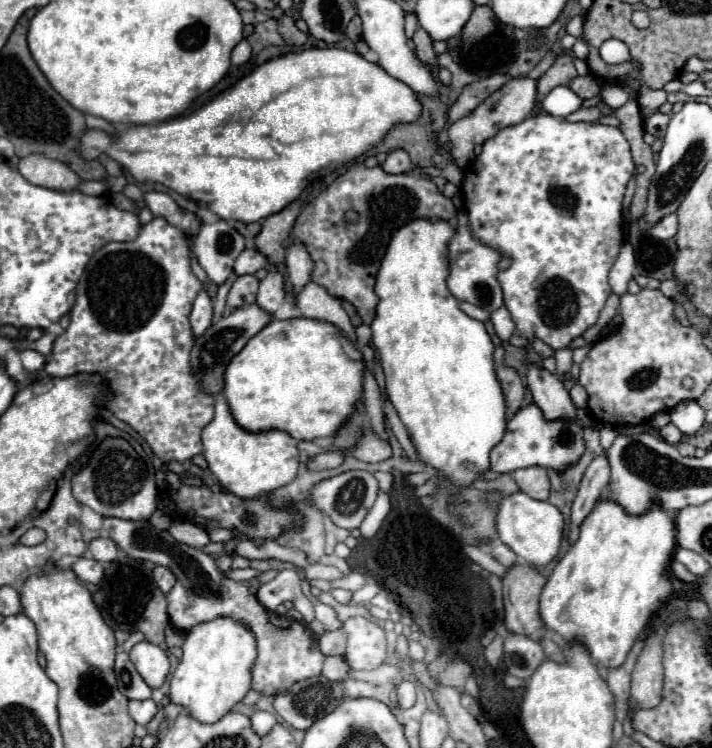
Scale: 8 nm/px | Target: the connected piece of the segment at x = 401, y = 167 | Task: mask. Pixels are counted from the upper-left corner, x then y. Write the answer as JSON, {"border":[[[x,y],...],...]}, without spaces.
{"border":[[[393,150],[387,160],[383,162],[383,170],[389,174],[403,174],[411,170],[411,162],[409,162],[409,154],[405,150]]]}

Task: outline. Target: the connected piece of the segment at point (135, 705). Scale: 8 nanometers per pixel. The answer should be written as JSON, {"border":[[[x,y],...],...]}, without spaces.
{"border":[[[131,700],[129,702],[129,716],[141,726],[149,724],[155,714],[157,714],[157,706],[155,706],[153,700],[141,700],[141,702]]]}

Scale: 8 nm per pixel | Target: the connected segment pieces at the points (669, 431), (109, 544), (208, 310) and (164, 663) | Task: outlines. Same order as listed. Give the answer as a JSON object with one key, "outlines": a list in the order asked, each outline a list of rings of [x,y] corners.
{"outlines":[[[[667,424],[665,428],[661,428],[659,434],[661,434],[661,438],[663,438],[665,442],[669,442],[669,444],[679,444],[679,442],[681,442],[681,440],[679,440],[679,430],[677,430],[673,424]]],[[[97,538],[89,544],[89,552],[97,562],[111,562],[117,558],[117,546],[111,538]]],[[[201,290],[193,302],[193,310],[189,316],[191,328],[195,332],[195,336],[201,336],[213,322],[213,304],[211,298],[207,296],[207,290]]],[[[139,642],[131,648],[129,656],[149,688],[159,688],[165,682],[169,674],[169,660],[163,648],[151,642]]]]}

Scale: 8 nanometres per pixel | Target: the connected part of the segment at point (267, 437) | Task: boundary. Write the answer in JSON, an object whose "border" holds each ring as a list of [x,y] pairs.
{"border":[[[223,394],[215,396],[215,418],[203,430],[203,448],[209,470],[215,474],[219,484],[239,498],[255,498],[261,492],[273,492],[289,484],[299,466],[297,442],[283,430],[249,432],[243,430],[231,416],[229,404]]]}

